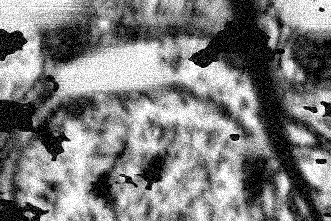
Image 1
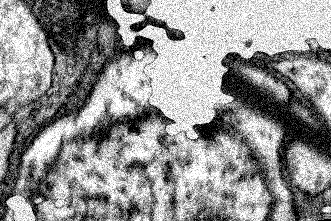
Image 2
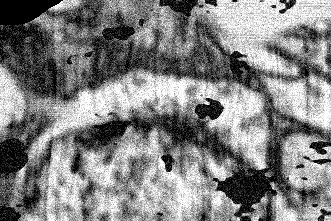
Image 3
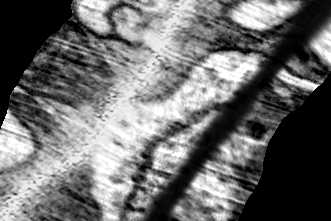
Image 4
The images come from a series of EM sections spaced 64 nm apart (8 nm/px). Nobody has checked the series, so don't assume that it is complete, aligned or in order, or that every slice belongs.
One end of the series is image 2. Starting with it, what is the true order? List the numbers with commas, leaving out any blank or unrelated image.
2, 3, 1, 4

